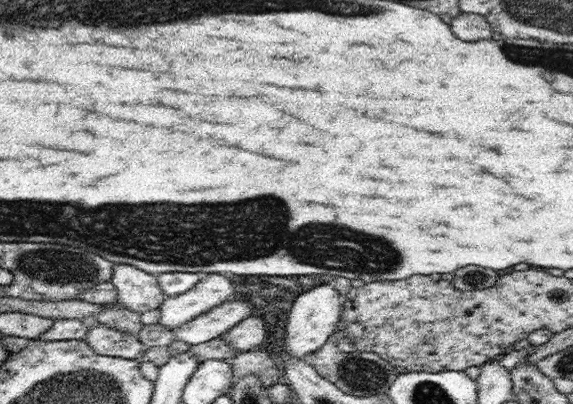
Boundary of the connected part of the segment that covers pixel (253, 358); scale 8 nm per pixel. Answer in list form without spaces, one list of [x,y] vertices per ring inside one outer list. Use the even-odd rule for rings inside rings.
[[[263,348],[244,353],[238,352],[233,356],[231,367],[236,380],[246,375],[257,374],[266,388],[283,381],[282,370],[274,365],[274,360]]]

